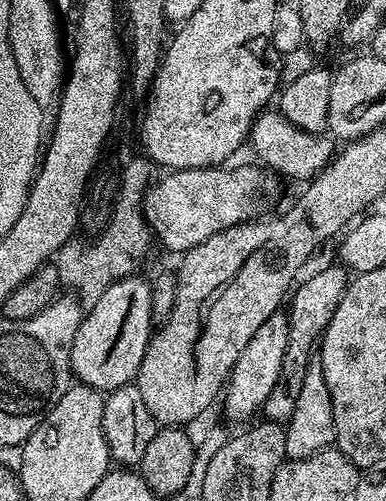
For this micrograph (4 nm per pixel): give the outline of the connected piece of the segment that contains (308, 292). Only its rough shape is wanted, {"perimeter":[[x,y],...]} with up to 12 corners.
{"perimeter":[[302,278],[288,300],[283,369],[263,408],[288,421],[307,365],[351,278]]}

